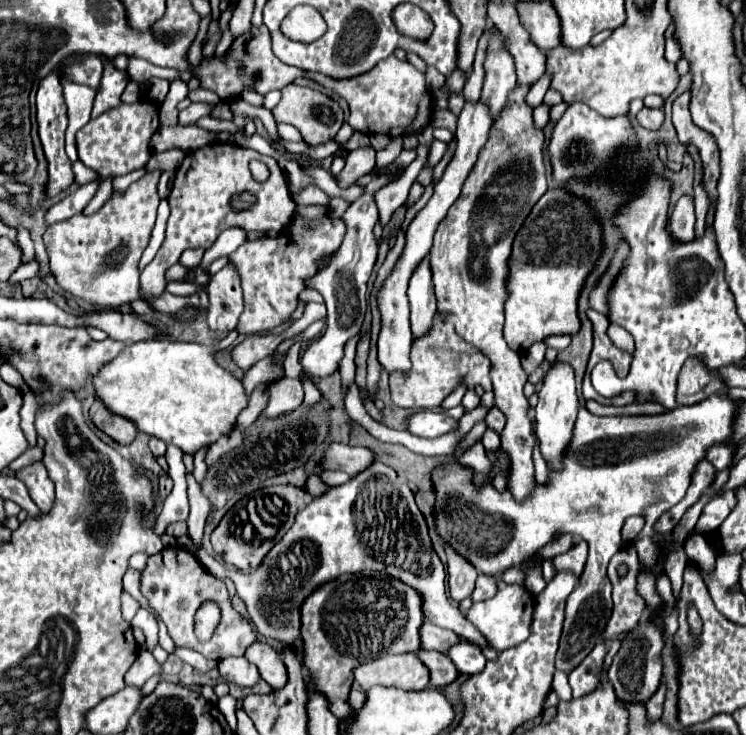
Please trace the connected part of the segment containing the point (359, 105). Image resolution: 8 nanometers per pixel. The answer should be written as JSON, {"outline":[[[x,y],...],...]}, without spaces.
{"outline":[[[389,56],[381,60],[371,72],[345,78],[345,80],[333,80],[329,76],[317,76],[317,80],[325,88],[331,88],[335,92],[341,92],[341,98],[347,100],[351,108],[349,124],[355,132],[361,134],[389,134],[395,136],[395,132],[401,128],[401,134],[413,126],[417,118],[417,110],[421,100],[427,94],[425,74],[419,72],[415,66],[411,66],[407,60],[399,60],[395,56]]]}

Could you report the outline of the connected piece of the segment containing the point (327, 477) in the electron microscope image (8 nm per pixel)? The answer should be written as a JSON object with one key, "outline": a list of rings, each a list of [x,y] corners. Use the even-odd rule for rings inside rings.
{"outline":[[[335,470],[335,472],[323,472],[323,474],[321,474],[321,480],[323,480],[327,486],[341,486],[341,484],[345,484],[345,482],[349,480],[349,476],[347,476],[345,472]]]}

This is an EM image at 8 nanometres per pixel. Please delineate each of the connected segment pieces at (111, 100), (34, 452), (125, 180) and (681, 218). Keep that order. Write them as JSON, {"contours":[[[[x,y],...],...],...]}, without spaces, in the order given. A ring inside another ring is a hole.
{"contours":[[[[103,58],[103,64],[105,64],[105,72],[103,72],[103,78],[101,78],[101,88],[97,92],[97,98],[95,98],[95,106],[93,106],[93,112],[91,112],[91,118],[97,118],[99,114],[103,114],[107,108],[115,108],[117,102],[121,102],[121,92],[125,90],[127,82],[129,82],[129,76],[127,72],[121,72],[117,70],[111,60]]],[[[39,446],[27,448],[27,452],[25,452],[23,456],[19,456],[19,458],[9,466],[9,470],[19,470],[19,468],[23,468],[23,466],[29,466],[29,464],[41,462],[41,460],[43,460],[43,450],[41,450]]],[[[137,170],[137,172],[131,172],[131,174],[125,174],[125,176],[119,176],[117,180],[113,180],[113,190],[115,192],[125,192],[133,182],[137,182],[141,176],[145,174],[145,170]]],[[[683,196],[679,198],[671,218],[669,218],[669,234],[673,242],[687,244],[691,242],[693,236],[693,226],[695,226],[695,210],[693,210],[693,198]]]]}

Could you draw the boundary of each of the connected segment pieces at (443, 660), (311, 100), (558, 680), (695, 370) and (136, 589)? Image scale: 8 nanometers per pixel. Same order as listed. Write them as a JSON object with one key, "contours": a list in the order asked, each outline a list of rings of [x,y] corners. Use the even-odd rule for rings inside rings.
{"contours":[[[[421,650],[421,652],[419,652],[419,658],[421,658],[423,664],[429,668],[429,672],[431,672],[431,684],[433,684],[433,686],[443,688],[443,686],[447,686],[447,684],[451,684],[451,682],[457,680],[459,670],[455,668],[455,664],[451,662],[451,658],[449,658],[447,654]]],[[[295,84],[285,86],[285,90],[281,90],[281,92],[283,92],[283,98],[273,108],[273,116],[277,122],[287,122],[287,124],[295,126],[309,146],[321,146],[325,142],[329,142],[331,138],[335,138],[337,130],[343,124],[343,110],[339,108],[339,104],[335,100],[331,100],[323,92],[295,86]]],[[[557,670],[555,672],[555,678],[553,678],[553,690],[559,694],[561,700],[571,700],[571,688],[567,684],[567,674],[563,670]]],[[[689,358],[679,374],[677,404],[697,404],[715,392],[725,392],[727,384],[715,372],[711,372],[701,358]]],[[[128,570],[123,576],[123,589],[131,594],[149,614],[157,616],[157,612],[149,606],[148,600],[140,589],[141,571]]]]}

